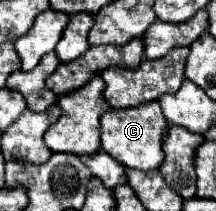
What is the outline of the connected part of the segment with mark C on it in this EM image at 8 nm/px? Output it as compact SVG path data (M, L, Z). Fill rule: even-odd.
M158 101L154 103L142 103L140 107L128 107L128 109L110 109L100 117L100 147L112 155L118 163L140 169L140 171L152 171L158 169L158 165L164 159L162 153L162 135L166 131L168 123L160 111Z

